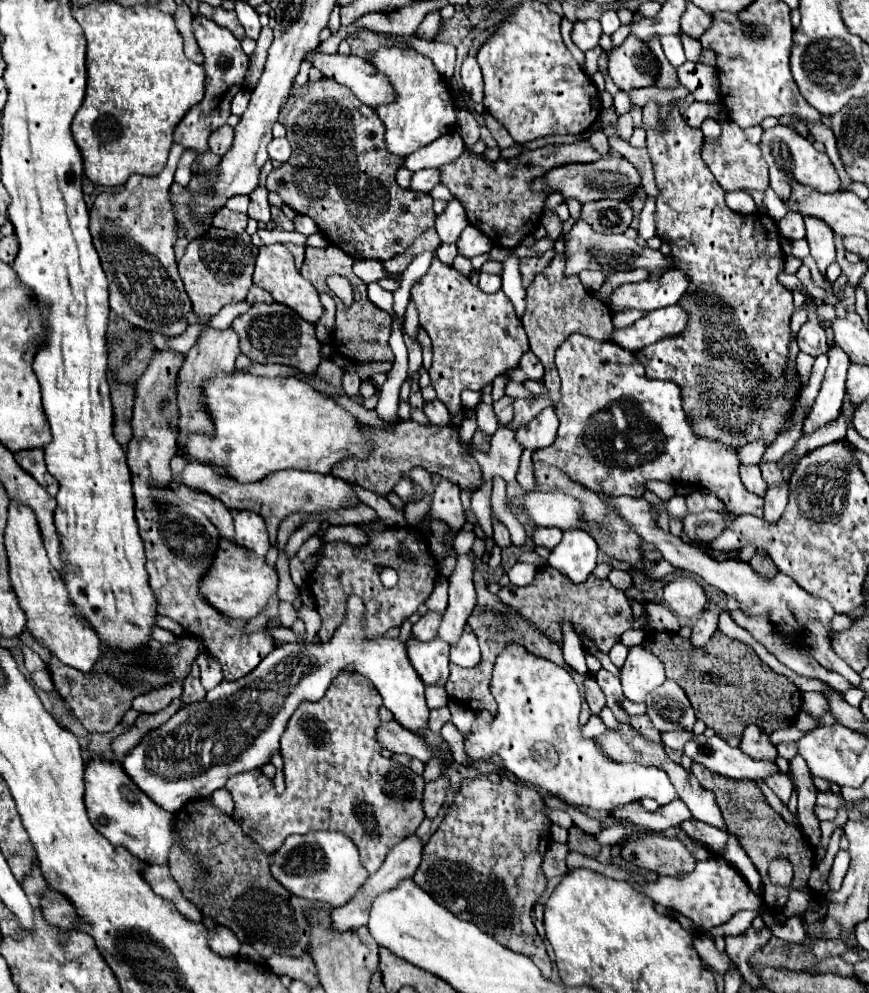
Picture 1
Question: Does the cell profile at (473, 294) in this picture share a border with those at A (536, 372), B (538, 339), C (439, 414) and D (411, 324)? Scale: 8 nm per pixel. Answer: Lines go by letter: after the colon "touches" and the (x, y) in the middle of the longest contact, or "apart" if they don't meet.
A: touches (522, 357)
B: touches (525, 333)
C: touches (446, 408)
D: touches (418, 313)

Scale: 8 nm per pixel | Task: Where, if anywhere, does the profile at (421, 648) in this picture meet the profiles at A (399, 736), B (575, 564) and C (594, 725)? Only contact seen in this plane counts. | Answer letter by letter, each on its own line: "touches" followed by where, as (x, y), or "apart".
A: apart
B: apart
C: apart

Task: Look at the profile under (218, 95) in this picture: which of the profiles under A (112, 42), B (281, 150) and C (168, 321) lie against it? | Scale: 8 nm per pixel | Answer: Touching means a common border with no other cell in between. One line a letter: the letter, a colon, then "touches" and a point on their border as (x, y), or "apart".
A: touches (194, 105)
B: apart
C: touches (181, 143)

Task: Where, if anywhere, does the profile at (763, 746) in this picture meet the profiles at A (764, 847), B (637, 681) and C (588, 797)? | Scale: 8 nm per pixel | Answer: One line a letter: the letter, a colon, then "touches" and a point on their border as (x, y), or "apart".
A: apart
B: apart
C: apart

